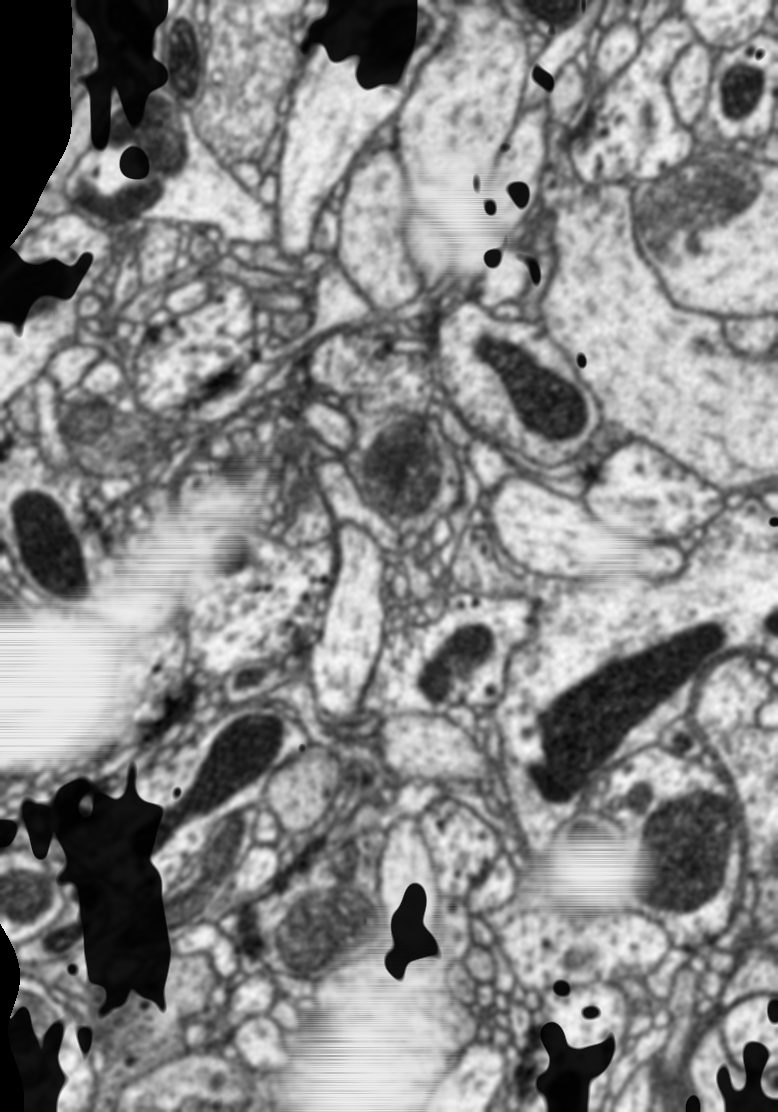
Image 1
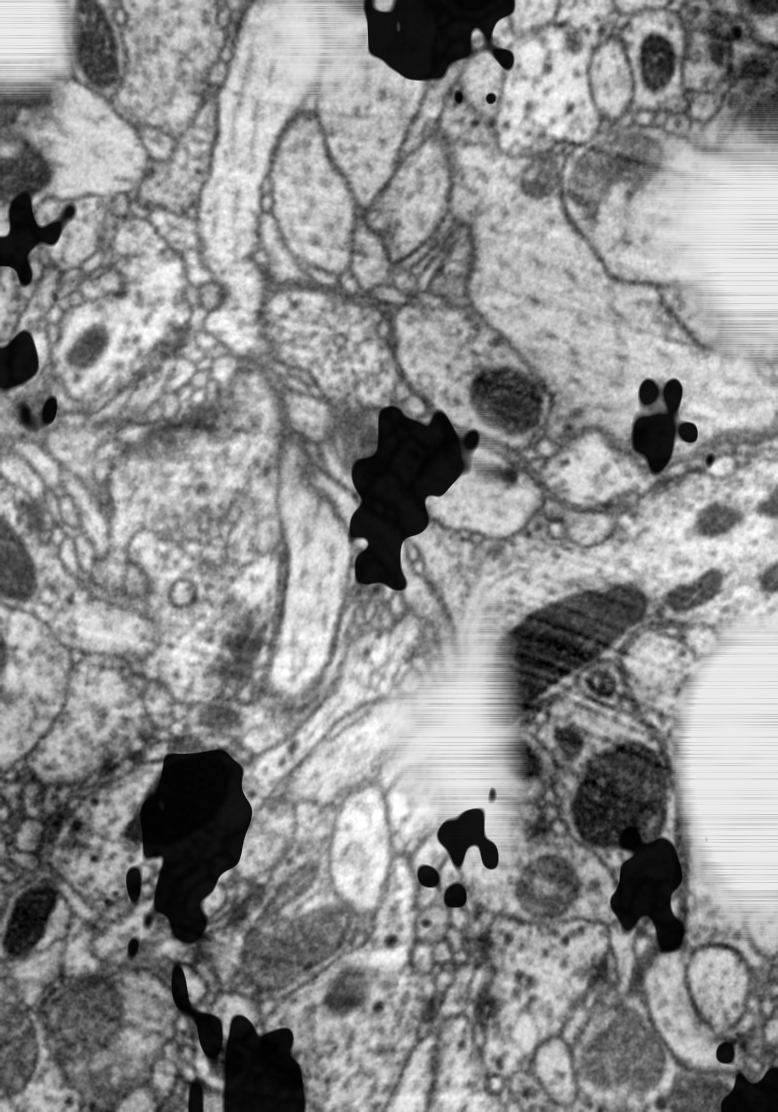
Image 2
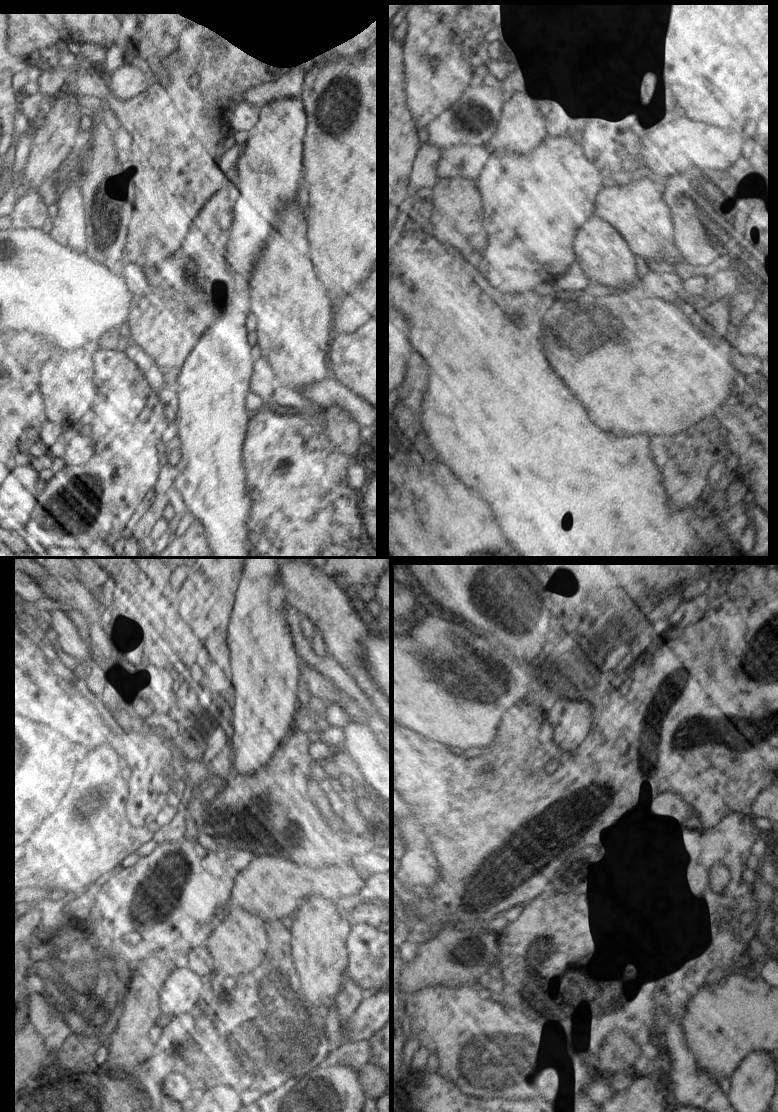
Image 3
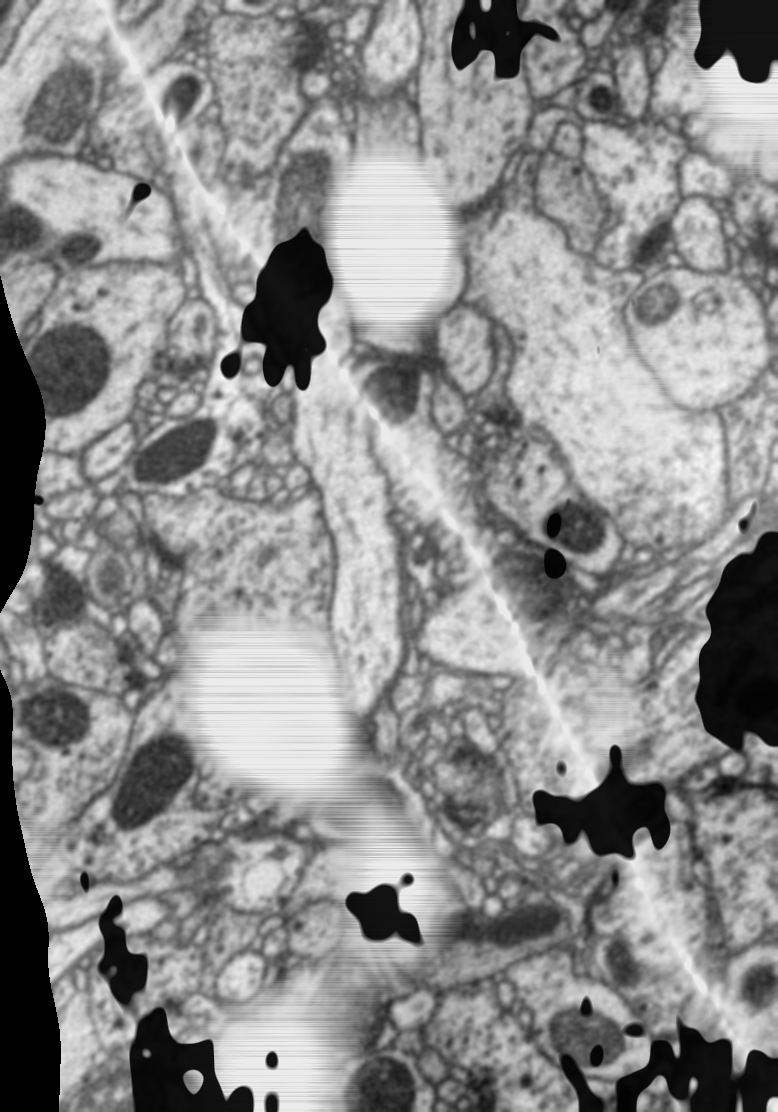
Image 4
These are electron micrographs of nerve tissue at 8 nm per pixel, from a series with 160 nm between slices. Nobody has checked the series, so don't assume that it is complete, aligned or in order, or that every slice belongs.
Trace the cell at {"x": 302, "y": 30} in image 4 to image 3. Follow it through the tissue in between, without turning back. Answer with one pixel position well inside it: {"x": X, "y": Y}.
{"x": 174, "y": 132}

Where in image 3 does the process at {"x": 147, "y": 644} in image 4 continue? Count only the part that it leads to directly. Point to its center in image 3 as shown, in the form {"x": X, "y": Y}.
{"x": 69, "y": 641}

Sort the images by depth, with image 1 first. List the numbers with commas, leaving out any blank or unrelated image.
1, 2, 3, 4

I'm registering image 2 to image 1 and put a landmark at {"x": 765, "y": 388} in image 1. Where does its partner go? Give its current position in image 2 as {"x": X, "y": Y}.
{"x": 723, "y": 354}

